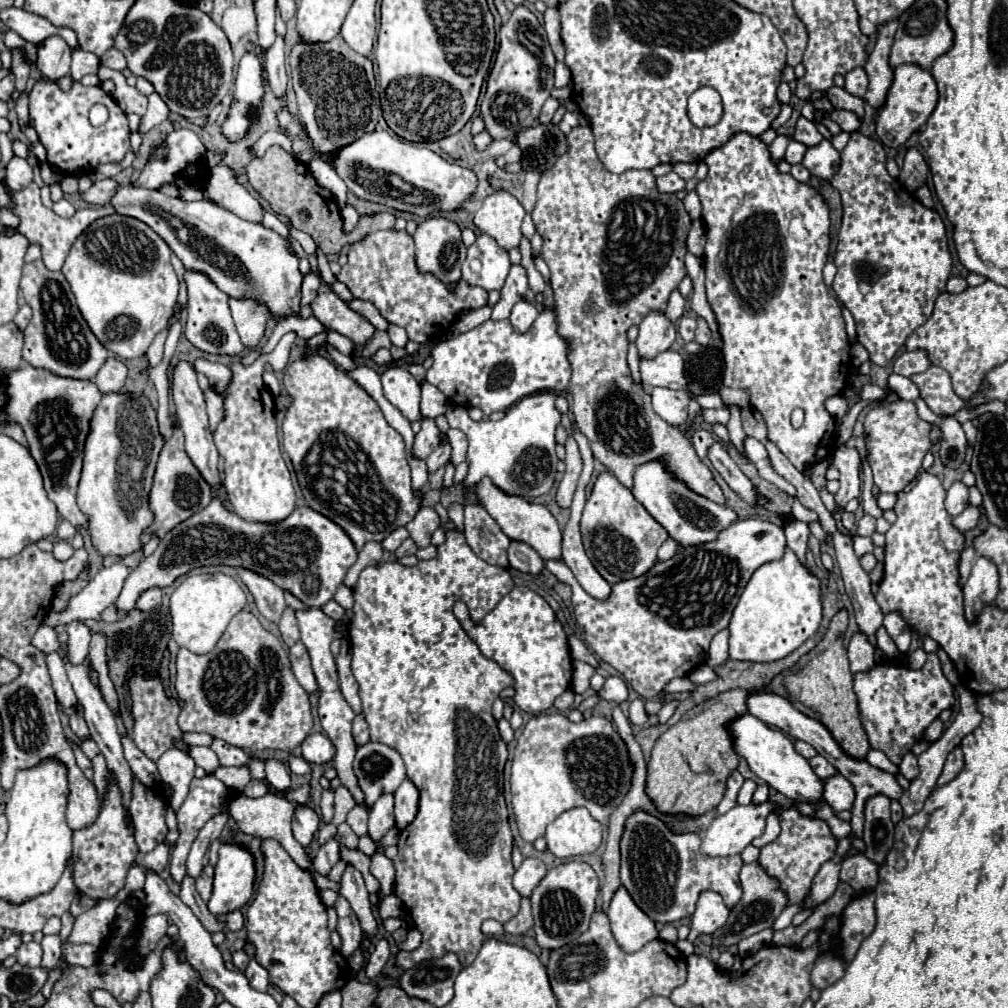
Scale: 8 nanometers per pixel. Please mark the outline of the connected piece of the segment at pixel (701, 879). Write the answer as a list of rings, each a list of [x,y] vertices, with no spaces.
[[[634,810],[626,818],[624,834],[620,838],[620,878],[632,900],[654,922],[670,924],[692,916],[698,896],[706,890],[718,892],[728,908],[740,900],[742,888],[738,872],[744,864],[742,858],[738,854],[726,858],[708,856],[700,852],[700,844],[702,836],[698,832],[676,834],[660,818],[648,814],[646,810]]]

